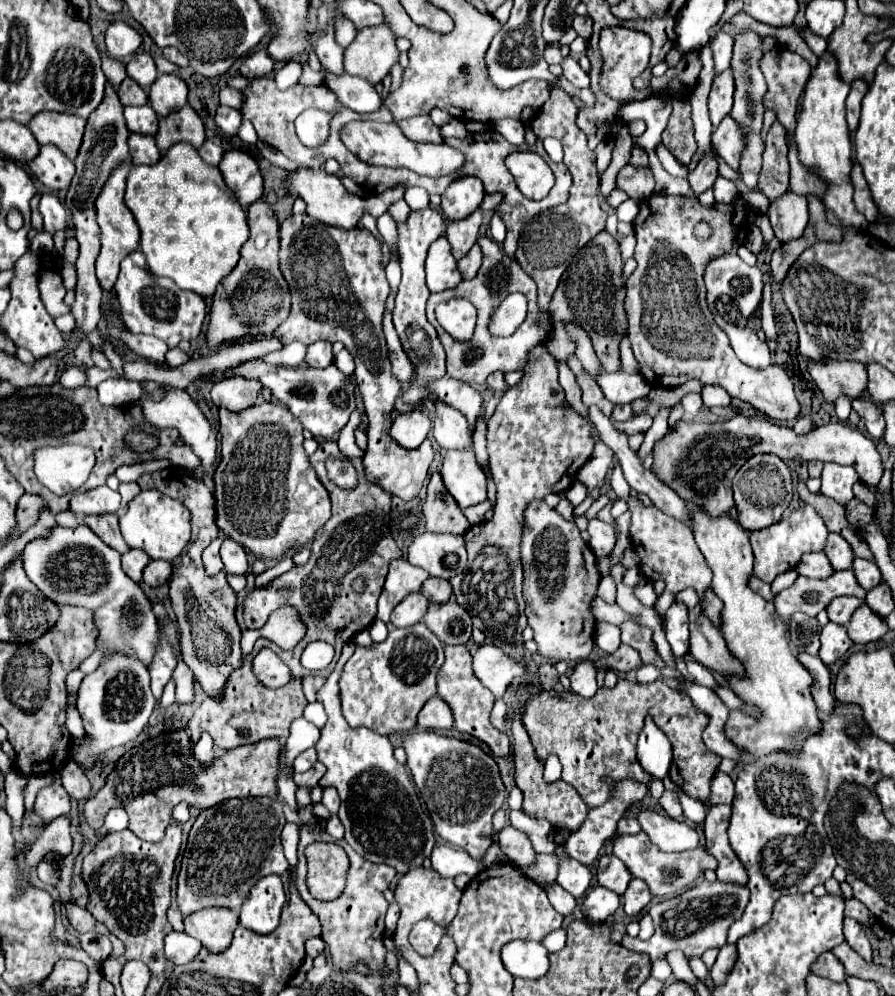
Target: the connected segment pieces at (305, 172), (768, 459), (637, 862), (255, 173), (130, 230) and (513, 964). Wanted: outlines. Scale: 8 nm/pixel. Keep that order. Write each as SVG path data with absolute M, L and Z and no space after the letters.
M300 167L300 169L294 169L294 171L286 171L286 177L288 177L288 185L292 185L292 189L306 201L306 205L308 205L306 207L306 213L310 217L314 217L314 219L318 219L322 223L328 223L328 225L344 227L344 229L356 227L358 221L360 221L360 215L366 213L366 211L370 215L374 215L374 217L380 217L382 213L388 211L388 207L394 201L398 201L398 199L404 197L404 189L402 187L384 191L382 195L372 195L368 199L350 195L334 173L326 173L322 169L306 169L306 167Z
M754 455L736 473L732 489L734 489L736 509L738 509L738 523L746 531L758 531L758 529L770 527L772 523L780 521L780 517L784 515L786 507L792 501L794 485L792 485L790 469L784 461L780 461L780 457L776 457L776 455Z
M638 833L638 835L620 835L614 839L614 855L628 867L628 871L632 873L632 877L638 877L642 881L646 881L646 885L650 887L650 893L654 897L676 897L680 893L684 893L686 889L694 887L696 879L706 871L706 869L716 869L716 859L706 853L702 847L688 851L688 853L664 853L660 851L656 845L652 845L652 841L648 839L646 833Z
M240 149L226 151L218 169L224 177L224 183L228 185L228 189L232 189L244 209L262 197L264 179L260 175L256 157L252 157L250 153Z
M130 163L120 165L120 169L116 169L116 173L112 173L112 179L106 181L100 197L96 199L96 211L98 211L96 221L98 221L98 225L102 229L102 235L100 235L102 249L100 249L100 255L96 259L96 277L98 277L100 285L102 285L102 289L108 291L108 293L112 291L112 287L116 283L120 261L140 247L140 229L138 229L136 221L134 221L132 211L124 205L124 189L126 189L128 171L130 171Z
M510 941L502 947L500 957L514 977L536 979L548 971L548 951L538 941Z

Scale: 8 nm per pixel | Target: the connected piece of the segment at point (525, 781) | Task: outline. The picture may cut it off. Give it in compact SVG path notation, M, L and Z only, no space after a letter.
M522 683L518 685L516 689L516 701L518 701L518 711L516 715L512 717L512 761L514 761L514 781L516 781L516 787L524 793L524 805L522 805L522 811L536 817L536 819L546 819L552 823L554 829L566 829L570 833L578 831L580 825L584 823L584 819L588 817L588 807L584 805L584 801L580 801L578 793L568 785L564 783L562 779L554 781L554 783L548 783L544 781L542 777L542 763L538 761L538 755L534 751L534 745L530 741L530 735L526 733L526 727L522 725L522 715L524 715L524 709L526 709L526 703L530 701L530 685L528 683Z

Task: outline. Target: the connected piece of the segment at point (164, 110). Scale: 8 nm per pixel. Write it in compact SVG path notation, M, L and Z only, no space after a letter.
M160 75L148 91L148 101L158 117L166 117L186 105L186 95L188 87L178 75Z

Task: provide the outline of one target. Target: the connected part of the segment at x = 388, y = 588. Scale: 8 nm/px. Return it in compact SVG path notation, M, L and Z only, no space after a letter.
M404 557L394 559L390 563L390 571L388 571L388 577L386 577L386 583L384 583L384 591L382 591L380 601L378 601L376 619L382 619L384 623L388 623L388 617L390 617L392 609L406 595L418 593L422 589L422 583L424 583L426 577L428 577L428 573L424 573L424 569L410 565Z

